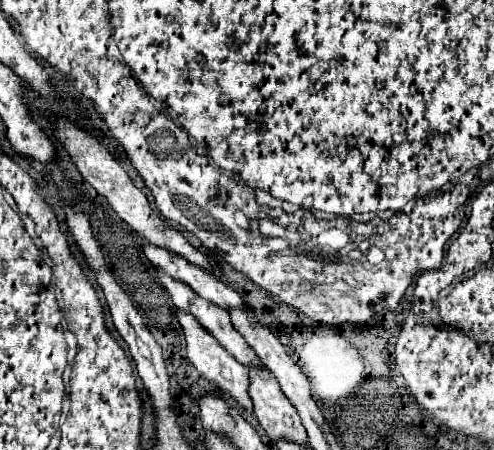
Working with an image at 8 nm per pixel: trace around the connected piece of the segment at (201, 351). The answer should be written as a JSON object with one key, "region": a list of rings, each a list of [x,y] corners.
{"region":[[[178,311],[178,321],[180,321],[180,325],[184,329],[184,335],[186,335],[190,363],[200,371],[200,375],[204,375],[208,381],[216,383],[218,389],[222,389],[226,395],[230,395],[236,401],[238,407],[242,407],[248,413],[254,413],[254,405],[252,405],[252,399],[250,399],[250,393],[248,393],[250,377],[248,377],[246,367],[242,367],[230,353],[226,353],[222,349],[222,345],[218,341],[214,341],[192,315],[184,315],[182,311]]]}

